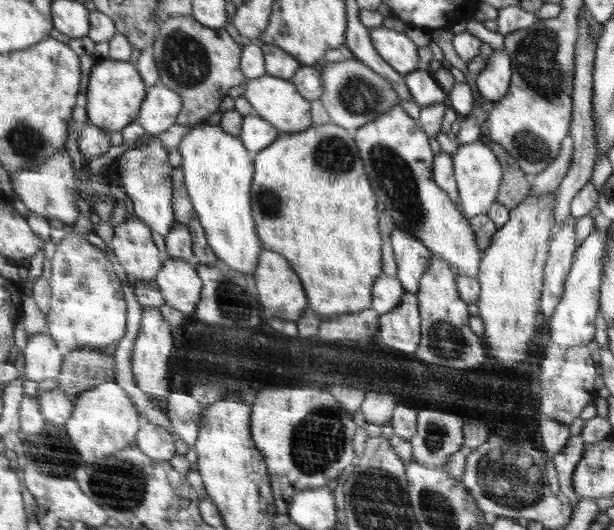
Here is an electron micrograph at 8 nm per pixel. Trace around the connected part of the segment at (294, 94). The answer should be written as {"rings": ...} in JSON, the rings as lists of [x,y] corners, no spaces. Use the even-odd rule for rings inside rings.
{"rings":[[[265,74],[257,79],[248,81],[245,88],[245,99],[251,104],[257,116],[268,120],[280,133],[294,134],[311,127],[311,113],[309,113],[309,99],[297,91],[291,80],[281,79],[274,75]]]}

